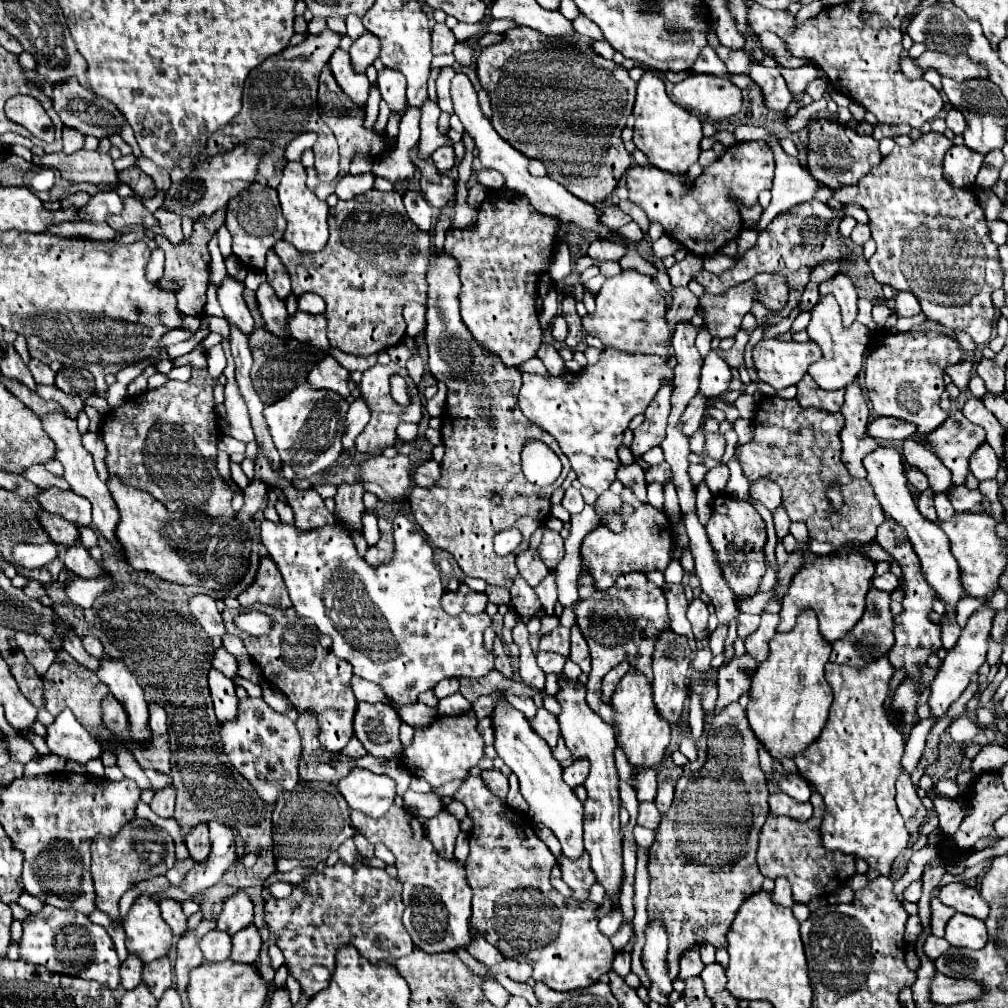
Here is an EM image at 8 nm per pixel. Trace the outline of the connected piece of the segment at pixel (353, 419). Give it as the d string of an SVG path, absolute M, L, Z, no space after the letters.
M360 395L352 401L350 411L346 415L346 433L344 433L344 439L342 439L346 451L354 447L354 441L364 431L364 427L368 425L368 419L370 419L370 407L368 407L366 399Z

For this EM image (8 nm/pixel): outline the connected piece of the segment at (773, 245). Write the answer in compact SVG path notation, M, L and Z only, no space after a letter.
M806 201L806 203L800 203L796 205L794 209L790 209L788 213L780 213L778 217L774 217L772 225L768 225L756 245L752 249L748 249L744 253L744 257L738 259L736 267L722 275L714 275L714 273L708 273L708 271L700 271L698 275L694 275L694 279L698 279L706 291L712 291L712 293L720 293L724 291L724 287L732 287L732 283L742 283L742 281L748 281L752 279L756 273L776 273L776 275L782 275L788 283L788 289L790 289L790 297L788 297L788 303L782 311L771 312L763 306L762 303L755 301L751 309L751 313L755 316L757 326L764 326L768 328L779 323L800 301L800 295L808 283L808 271L812 271L812 267L824 259L842 259L848 255L848 249L842 245L840 237L838 237L838 223L840 223L840 217L830 211L824 203L820 201Z

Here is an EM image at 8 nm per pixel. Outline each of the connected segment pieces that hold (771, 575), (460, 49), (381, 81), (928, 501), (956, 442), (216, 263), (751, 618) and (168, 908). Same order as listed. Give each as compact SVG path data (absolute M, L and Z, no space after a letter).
M766 561L766 575L762 577L762 583L760 583L760 591L768 591L770 587L774 587L774 583L776 583L776 569Z
M458 43L454 47L454 57L458 61L458 67L466 67L470 65L470 61L474 59L474 49L470 43Z
M382 69L378 73L378 87L390 111L406 111L406 79L398 69Z
M928 489L928 491L922 491L918 495L918 509L920 513L926 517L926 519L932 519L932 521L938 521L936 517L936 511L934 511L934 493Z
M960 409L948 415L948 419L926 437L912 435L908 439L922 443L940 459L952 471L954 485L964 485L968 473L968 457L980 443L986 441L984 429L970 423Z
M218 235L212 237L210 241L210 253L212 253L212 275L210 275L210 281L214 285L220 285L220 279L224 279L226 275L226 267L224 267L224 257L218 249Z
M740 613L738 617L738 637L740 639L746 639L748 633L752 633L760 623L760 617L758 615L748 615L748 613Z
M164 897L164 899L158 901L158 907L160 907L160 911L162 911L164 921L172 927L174 935L182 935L184 929L186 929L186 915L182 913L180 901L170 899L170 897Z

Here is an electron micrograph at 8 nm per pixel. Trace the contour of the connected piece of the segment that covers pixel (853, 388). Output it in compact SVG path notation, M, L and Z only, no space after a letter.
M858 381L846 385L846 399L842 405L842 413L846 417L846 425L840 433L844 463L852 477L864 479L862 457L868 455L868 451L874 451L878 447L878 441L866 435L870 409L868 409L868 399L862 387L858 385Z

